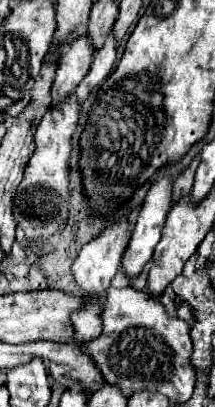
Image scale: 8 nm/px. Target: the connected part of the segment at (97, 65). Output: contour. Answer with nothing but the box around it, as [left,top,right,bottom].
[75,35,117,103]

